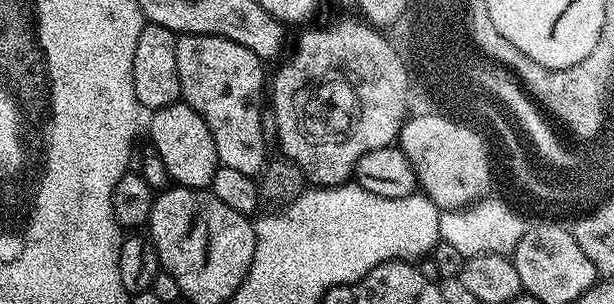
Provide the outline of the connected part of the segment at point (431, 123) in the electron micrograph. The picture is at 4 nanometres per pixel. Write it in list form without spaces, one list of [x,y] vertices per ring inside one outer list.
[[[415,114],[403,122],[403,129],[397,137],[397,146],[403,151],[405,158],[409,158],[422,195],[428,196],[441,210],[461,210],[486,195],[483,183],[486,183],[490,171],[489,150],[479,143],[471,144],[471,140],[475,142],[475,136],[471,136],[467,128],[455,128],[455,124],[447,124],[447,120],[424,120],[422,116]]]

